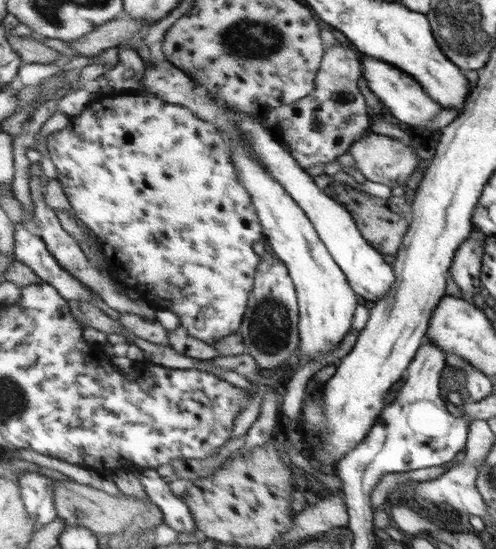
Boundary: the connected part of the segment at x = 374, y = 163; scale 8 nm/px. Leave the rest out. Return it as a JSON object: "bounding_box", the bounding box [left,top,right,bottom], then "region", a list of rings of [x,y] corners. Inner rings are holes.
{"bounding_box":[349,132,420,188],"region":[[[373,132],[351,145],[349,158],[354,159],[356,167],[368,180],[382,183],[390,188],[408,183],[410,177],[414,175],[414,171],[420,167],[418,153],[414,151],[412,146],[408,146],[394,137]]]}

